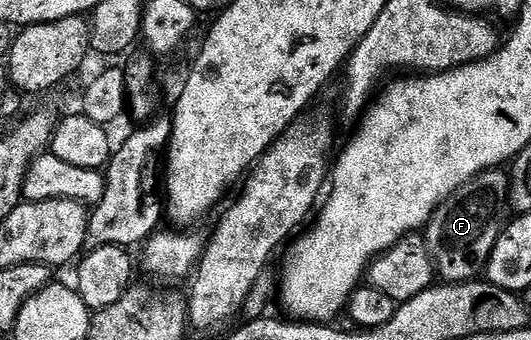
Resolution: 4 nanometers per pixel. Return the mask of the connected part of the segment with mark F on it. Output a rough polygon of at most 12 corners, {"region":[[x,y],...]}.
{"region":[[496,167],[452,192],[424,229],[442,281],[486,271],[511,216]]}

